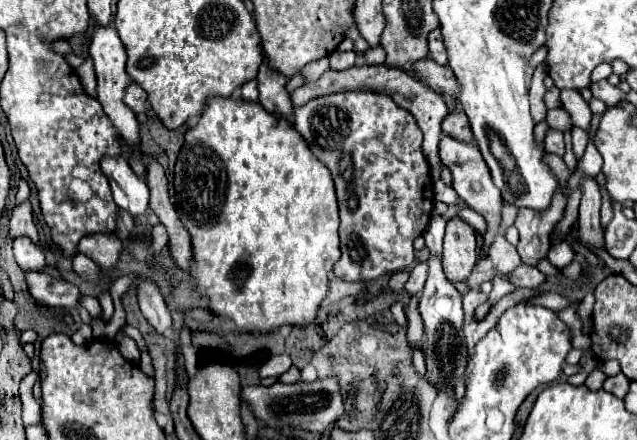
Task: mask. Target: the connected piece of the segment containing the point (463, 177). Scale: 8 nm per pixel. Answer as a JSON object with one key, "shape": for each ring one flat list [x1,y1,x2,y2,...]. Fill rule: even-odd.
{"shape":[[444,135,442,141,440,141,438,151,440,151,442,163,448,165,448,169,452,171,452,179,454,179,454,181,452,181,452,187,454,187,454,191,460,195,460,199,462,199,468,207,472,207,476,213,480,213,480,215,486,219,488,229,486,229,486,235,484,235,484,245,482,245,480,257,482,257,482,259,488,259,488,251,490,251,490,247,492,247,492,243,494,243,494,237,496,237,496,233,498,233,500,219,502,219,500,211,502,211,504,201,502,201,502,195,500,195,500,189,494,185,492,175,490,175,490,171,488,171,488,165,484,163,484,159,482,159,480,149,476,147,476,143,460,143,460,141,448,139,448,137]]}

